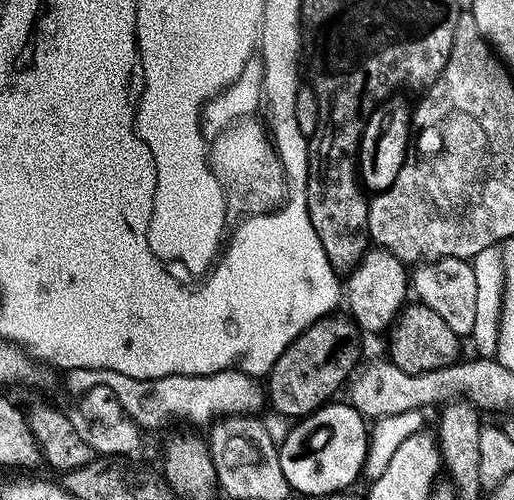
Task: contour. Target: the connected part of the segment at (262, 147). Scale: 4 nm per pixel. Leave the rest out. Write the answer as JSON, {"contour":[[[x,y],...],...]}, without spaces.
{"contour":[[[237,119],[217,136],[212,136],[207,151],[209,168],[225,191],[225,206],[237,217],[268,215],[280,208],[287,198],[287,180],[281,156],[267,130],[257,119]]]}

